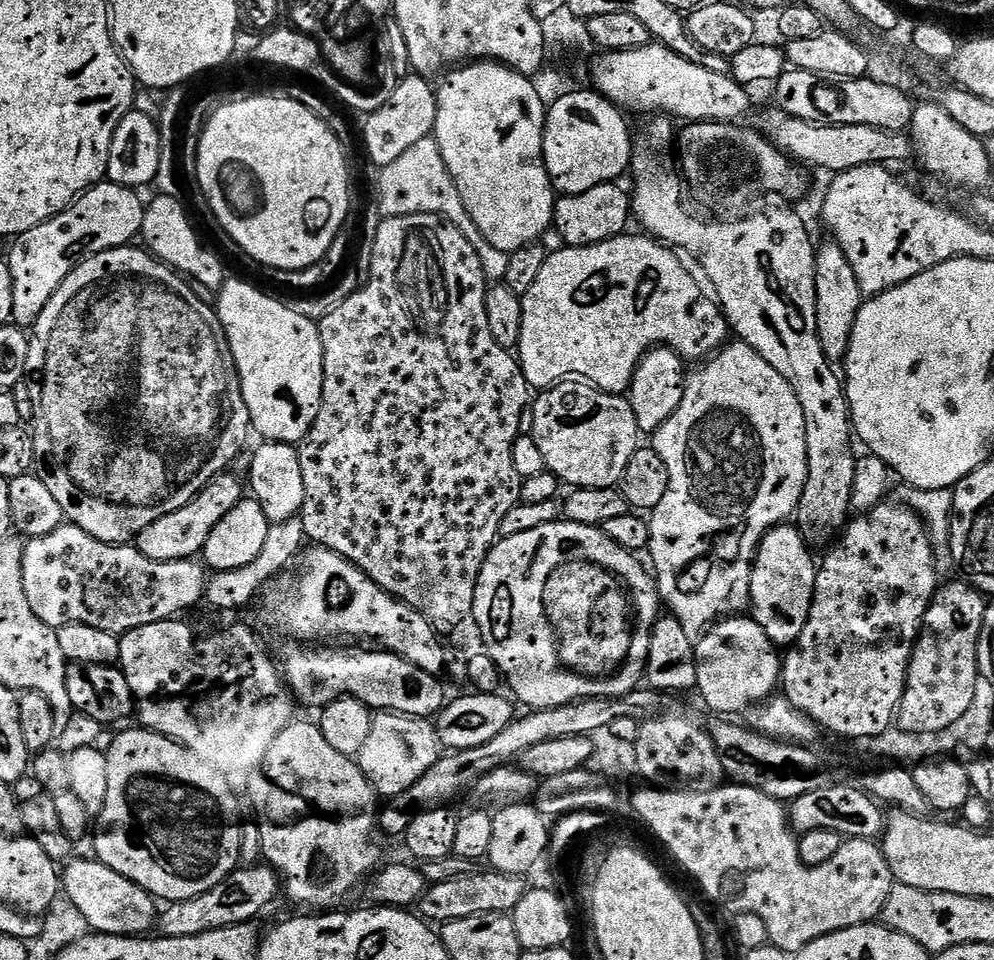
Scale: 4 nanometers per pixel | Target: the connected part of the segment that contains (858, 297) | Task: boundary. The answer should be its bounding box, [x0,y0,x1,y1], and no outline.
[814,239,866,362]

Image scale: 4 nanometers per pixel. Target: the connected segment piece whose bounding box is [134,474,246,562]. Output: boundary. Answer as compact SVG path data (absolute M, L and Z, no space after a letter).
M232 474L215 476L195 498L182 506L182 510L174 510L174 514L166 514L158 518L158 522L150 522L146 530L136 535L136 549L154 562L174 562L199 557L206 546L206 538L210 538L210 530L214 530L214 526L218 526L218 522L222 522L222 518L226 518L226 514L230 514L230 510L234 510L234 506L245 499L246 488L241 477L239 480L236 476L228 475Z

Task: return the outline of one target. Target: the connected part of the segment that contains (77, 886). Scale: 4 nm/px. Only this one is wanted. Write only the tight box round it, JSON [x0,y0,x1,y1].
[61,858,158,937]

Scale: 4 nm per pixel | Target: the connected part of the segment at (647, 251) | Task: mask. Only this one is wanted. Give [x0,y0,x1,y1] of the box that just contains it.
[518,234,730,394]

